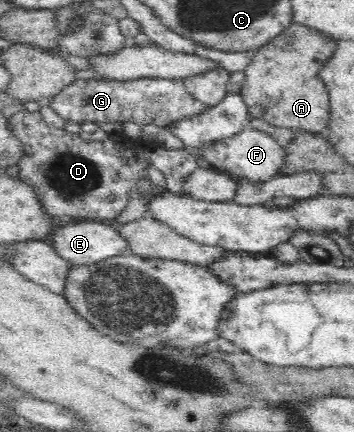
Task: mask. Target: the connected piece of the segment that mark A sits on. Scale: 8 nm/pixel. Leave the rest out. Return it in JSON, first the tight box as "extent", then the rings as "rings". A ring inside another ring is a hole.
{"extent":[241,26,336,135],"rings":[[[288,26],[264,46],[244,68],[245,80],[241,92],[248,116],[262,119],[278,128],[290,128],[297,132],[306,131],[315,135],[326,134],[328,126],[328,92],[320,86],[318,72],[332,58],[336,44],[316,30],[304,26]]]}

